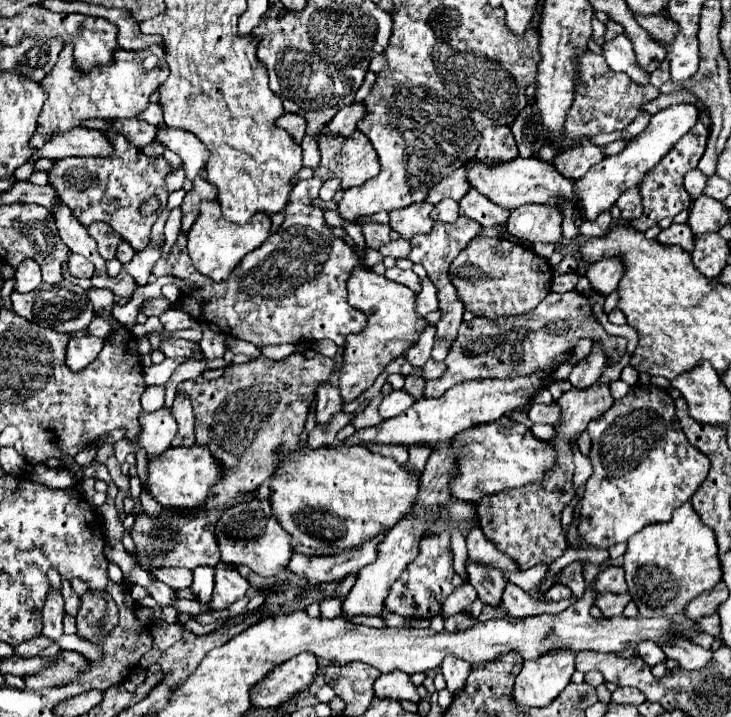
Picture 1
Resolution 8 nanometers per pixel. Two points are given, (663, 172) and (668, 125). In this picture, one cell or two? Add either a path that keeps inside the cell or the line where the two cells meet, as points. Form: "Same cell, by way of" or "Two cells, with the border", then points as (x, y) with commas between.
Two cells, with the border (639, 187), (643, 178), (651, 171), (651, 168), (657, 166), (667, 155), (667, 152), (670, 152), (671, 148), (695, 127), (704, 109)

